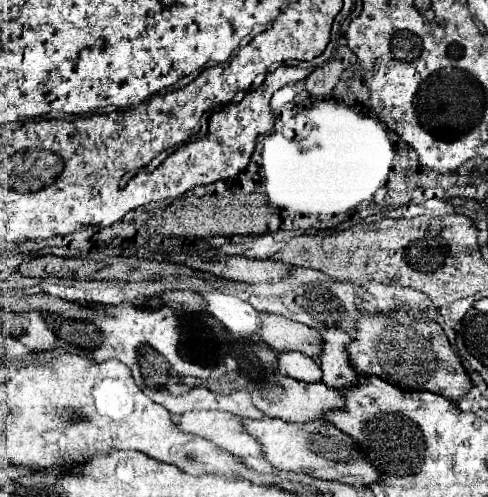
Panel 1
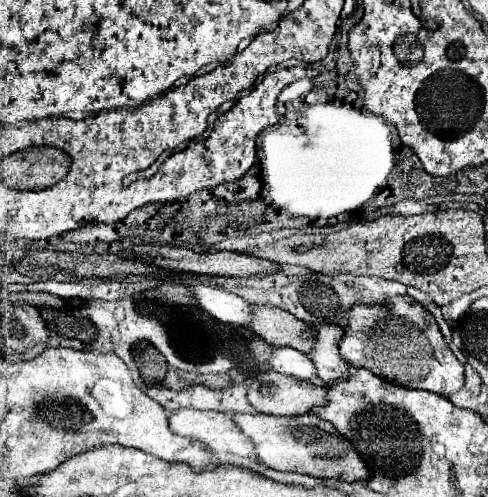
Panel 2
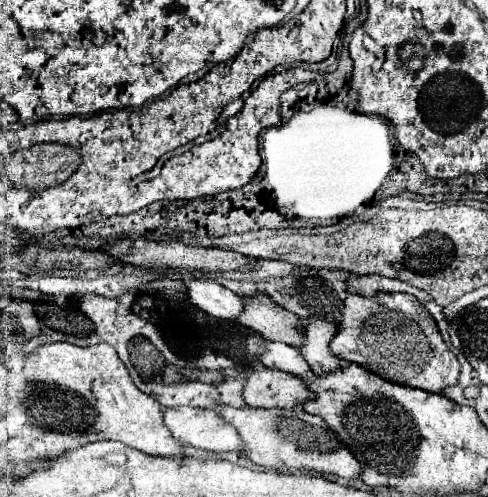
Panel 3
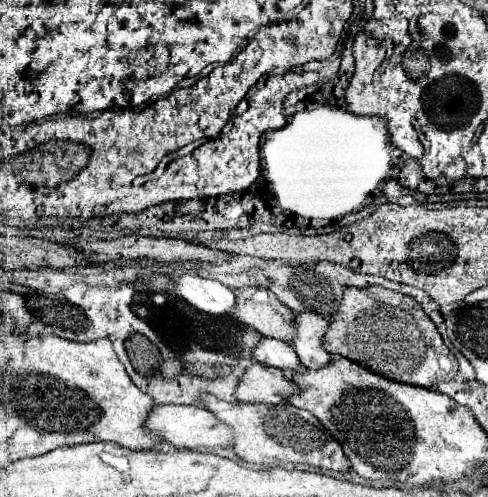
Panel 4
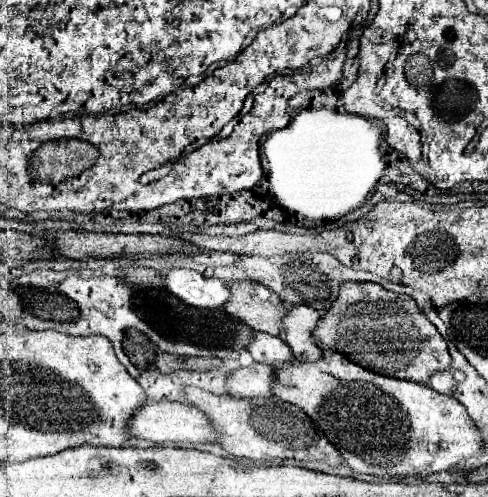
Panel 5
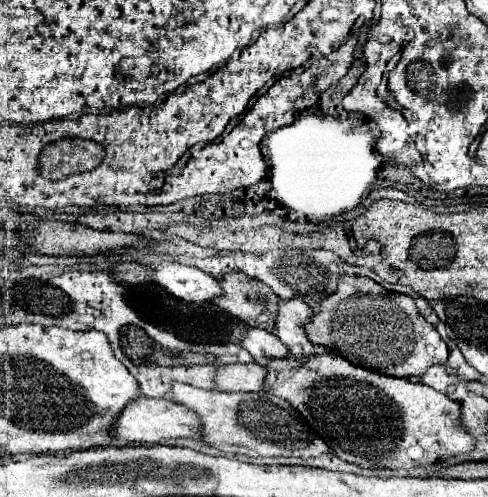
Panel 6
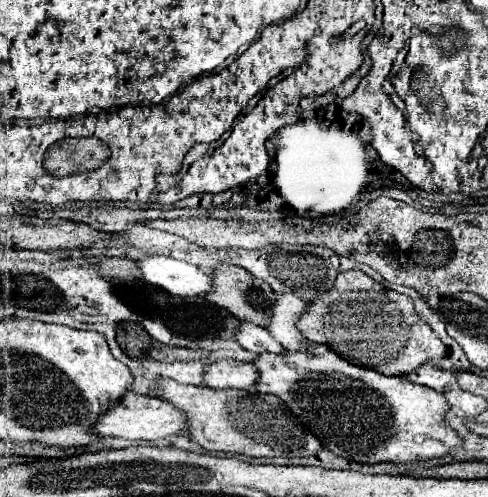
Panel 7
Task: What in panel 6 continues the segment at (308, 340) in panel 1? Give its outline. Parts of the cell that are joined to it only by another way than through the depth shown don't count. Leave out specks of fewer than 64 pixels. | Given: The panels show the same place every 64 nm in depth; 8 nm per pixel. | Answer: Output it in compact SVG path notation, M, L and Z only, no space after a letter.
M228 272L220 278L222 296L216 306L230 312L248 326L272 330L280 298L264 282L242 272Z

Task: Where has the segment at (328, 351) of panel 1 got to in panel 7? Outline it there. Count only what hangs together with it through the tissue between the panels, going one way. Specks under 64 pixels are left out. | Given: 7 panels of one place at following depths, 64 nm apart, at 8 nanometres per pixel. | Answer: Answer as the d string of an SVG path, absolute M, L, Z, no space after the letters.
M292 292L280 294L272 308L268 332L290 352L308 348L308 340L296 328L296 320L298 320L300 312L304 312L304 310L306 310L306 304Z

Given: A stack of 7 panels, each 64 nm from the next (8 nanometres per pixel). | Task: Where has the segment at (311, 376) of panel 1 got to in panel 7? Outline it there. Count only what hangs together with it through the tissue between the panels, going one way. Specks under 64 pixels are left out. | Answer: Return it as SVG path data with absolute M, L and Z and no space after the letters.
M240 322L240 328L236 332L236 342L252 352L252 354L262 354L262 352L284 352L284 348L266 332L266 328L252 324L252 322Z

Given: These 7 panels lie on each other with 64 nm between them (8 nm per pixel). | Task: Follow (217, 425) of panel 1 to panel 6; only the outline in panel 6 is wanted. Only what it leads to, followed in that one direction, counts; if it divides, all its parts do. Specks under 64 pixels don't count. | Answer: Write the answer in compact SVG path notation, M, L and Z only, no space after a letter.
M136 396L124 406L120 416L114 420L110 434L114 438L122 438L128 442L140 442L140 444L160 444L160 440L170 440L170 438L200 438L200 418L196 412L172 400Z

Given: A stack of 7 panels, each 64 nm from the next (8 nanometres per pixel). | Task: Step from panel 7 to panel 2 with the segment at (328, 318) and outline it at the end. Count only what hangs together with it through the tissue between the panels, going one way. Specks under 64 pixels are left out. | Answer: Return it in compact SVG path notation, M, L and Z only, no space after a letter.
M396 296L374 306L356 302L350 308L348 326L338 348L348 364L366 368L392 384L442 396L450 396L464 386L464 366L444 342L434 316L410 296Z

